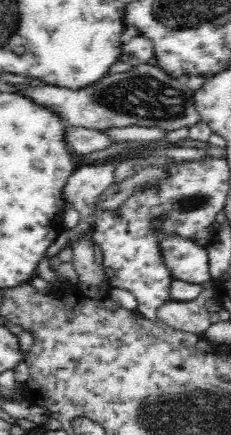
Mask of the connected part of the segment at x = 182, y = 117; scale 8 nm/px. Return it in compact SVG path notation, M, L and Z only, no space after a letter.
M138 65L124 73L106 74L95 83L79 89L70 87L45 86L19 90L19 93L33 97L59 114L68 127L83 127L105 133L108 129L139 126L157 127L169 131L192 128L202 121L194 102L194 90L187 86L185 78L173 78L158 65Z

